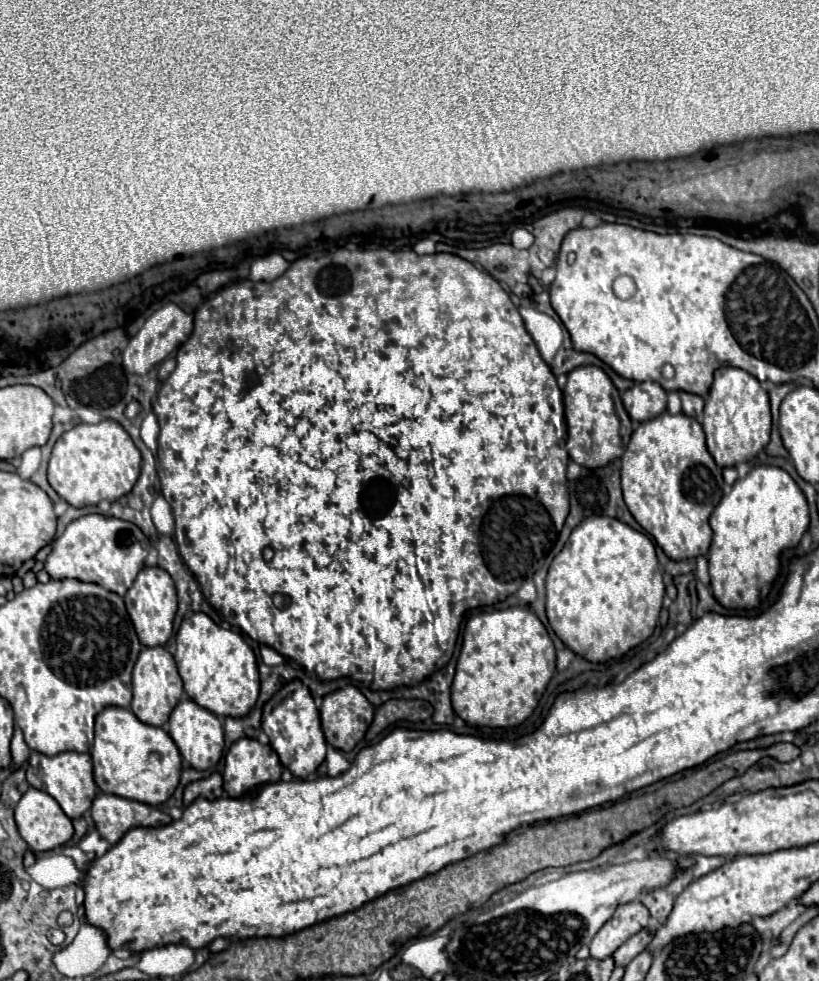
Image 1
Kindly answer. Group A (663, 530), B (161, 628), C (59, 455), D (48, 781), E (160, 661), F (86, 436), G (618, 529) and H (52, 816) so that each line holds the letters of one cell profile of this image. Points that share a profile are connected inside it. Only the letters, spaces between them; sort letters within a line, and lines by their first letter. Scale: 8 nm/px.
A
B
C F
D
E
G
H

